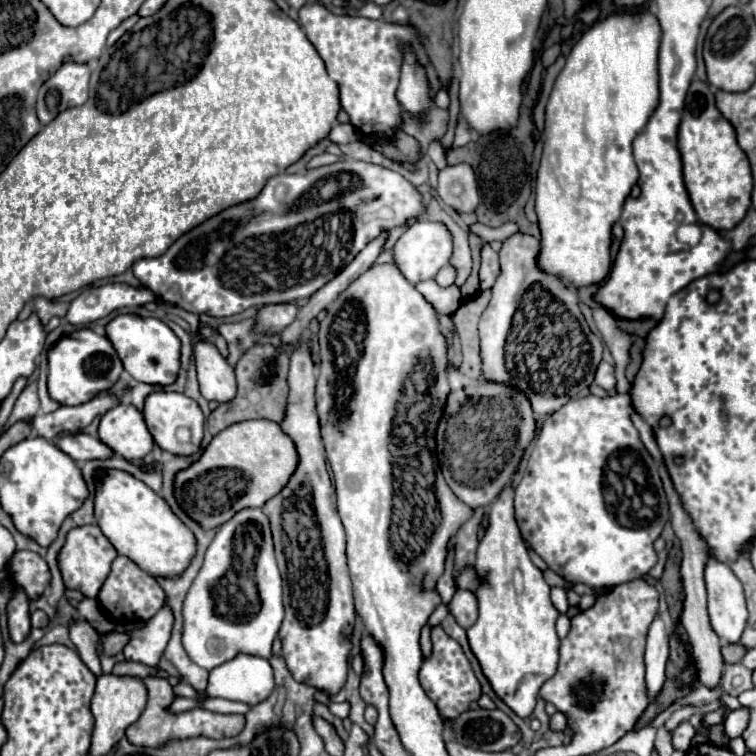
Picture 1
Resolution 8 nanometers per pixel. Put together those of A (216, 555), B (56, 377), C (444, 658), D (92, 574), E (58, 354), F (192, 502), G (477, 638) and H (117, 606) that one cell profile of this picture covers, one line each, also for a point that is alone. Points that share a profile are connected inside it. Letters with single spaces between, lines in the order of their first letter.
A
B E
C
D
F
G
H

